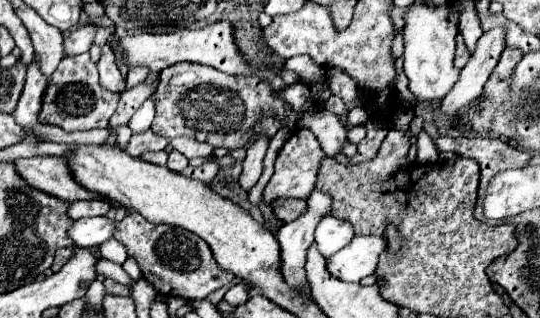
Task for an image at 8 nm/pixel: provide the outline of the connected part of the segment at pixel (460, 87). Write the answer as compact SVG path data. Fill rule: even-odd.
M495 26L483 32L483 36L477 40L475 52L461 70L457 84L443 98L443 116L455 118L459 112L465 112L473 100L479 98L485 82L499 64L501 52L505 50L505 34L507 30L503 26Z

